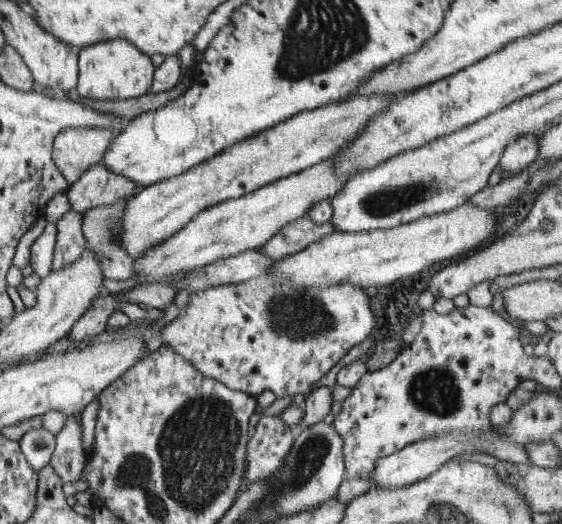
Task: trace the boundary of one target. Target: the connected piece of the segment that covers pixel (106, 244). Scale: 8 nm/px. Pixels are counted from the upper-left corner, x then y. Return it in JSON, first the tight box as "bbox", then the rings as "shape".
{"bbox":[82,197,134,281],"shape":[[[133,197],[122,198],[116,200],[113,205],[102,205],[89,209],[82,214],[84,235],[86,236],[86,248],[93,249],[97,254],[100,254],[101,270],[105,278],[125,281],[134,274],[134,259],[132,259],[122,249],[116,240],[118,232],[123,228],[123,216],[125,216],[125,208],[127,208],[127,201]]]}

